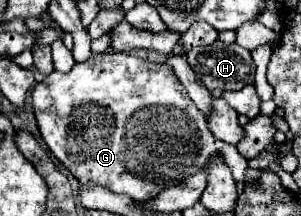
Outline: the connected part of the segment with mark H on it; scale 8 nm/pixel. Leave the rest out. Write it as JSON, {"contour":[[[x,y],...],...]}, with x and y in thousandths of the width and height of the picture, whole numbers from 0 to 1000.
{"contour":[[[718,185],[711,204],[691,213],[651,213],[651,231],[631,231],[618,250],[618,278],[631,315],[651,333],[651,352],[678,380],[678,398],[704,426],[704,444],[731,444],[744,417],[797,417],[824,389],[844,389],[844,333],[850,296],[831,259],[824,231],[811,231],[791,204],[744,204]]]}

